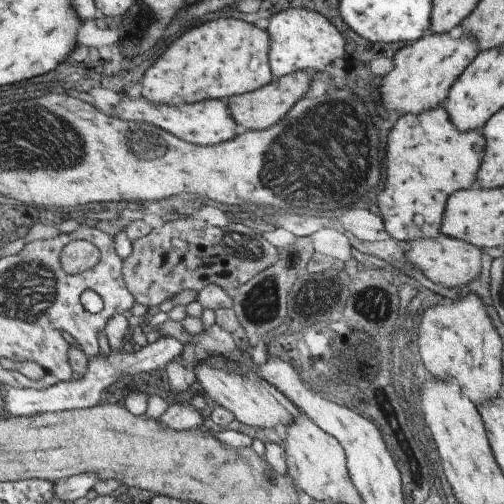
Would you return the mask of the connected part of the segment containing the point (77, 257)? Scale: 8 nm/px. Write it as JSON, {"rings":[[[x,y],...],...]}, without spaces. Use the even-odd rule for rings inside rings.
{"rings":[[[86,239],[70,242],[62,252],[62,268],[70,275],[85,273],[97,267],[103,259],[101,248]]]}

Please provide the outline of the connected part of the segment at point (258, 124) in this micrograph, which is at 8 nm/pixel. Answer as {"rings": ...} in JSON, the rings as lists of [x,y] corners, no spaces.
{"rings":[[[300,71],[281,79],[276,78],[264,88],[241,94],[238,97],[230,97],[228,102],[230,102],[232,114],[239,124],[245,126],[248,131],[263,131],[272,128],[291,113],[300,99],[308,96],[310,80],[310,72]]]}

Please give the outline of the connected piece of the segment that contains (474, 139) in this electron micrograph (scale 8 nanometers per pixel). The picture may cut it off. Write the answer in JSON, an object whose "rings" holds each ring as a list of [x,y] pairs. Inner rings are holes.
{"rings":[[[443,104],[439,106],[420,116],[400,116],[388,134],[386,182],[376,200],[387,233],[405,244],[418,239],[438,238],[448,194],[474,184],[484,156],[486,142],[483,135],[478,134],[480,130],[456,130],[448,120]],[[410,216],[414,216],[414,220],[410,220]]]}

